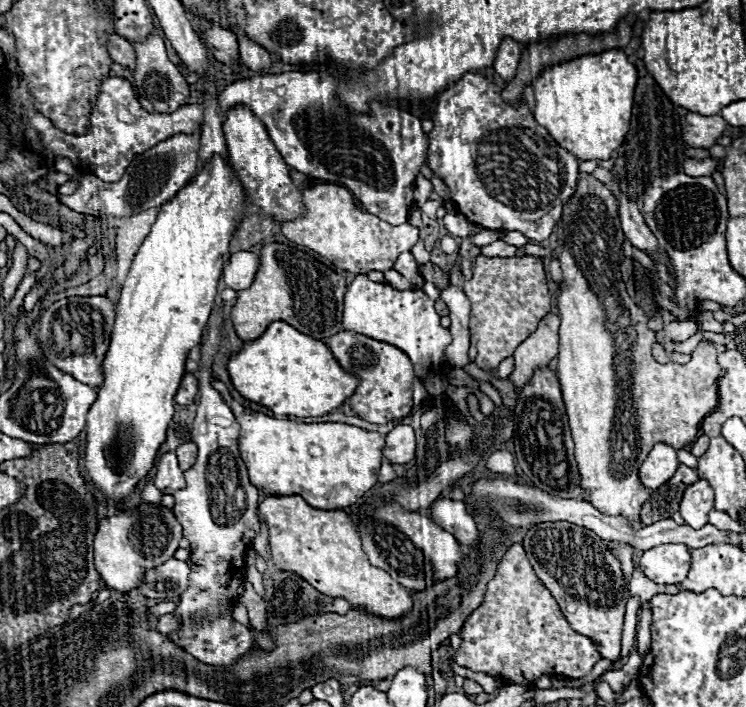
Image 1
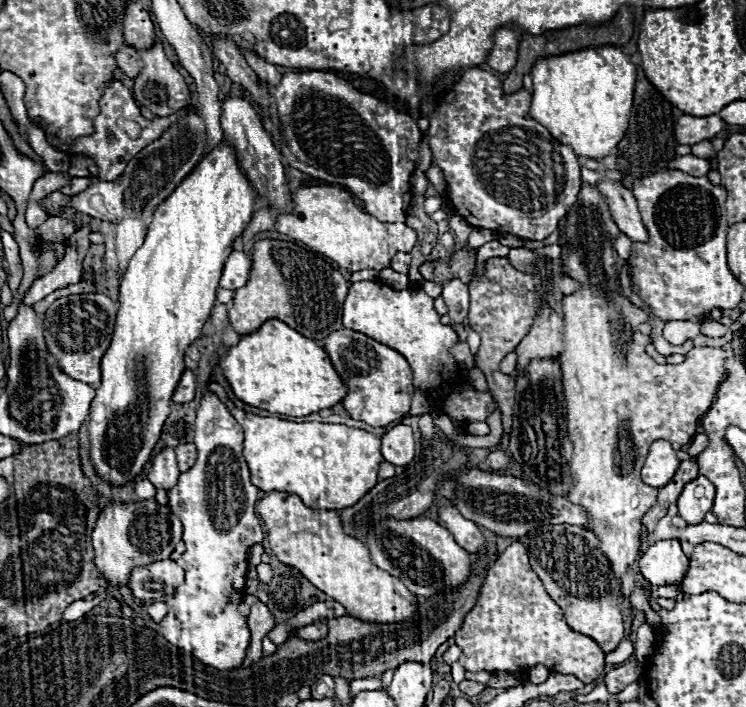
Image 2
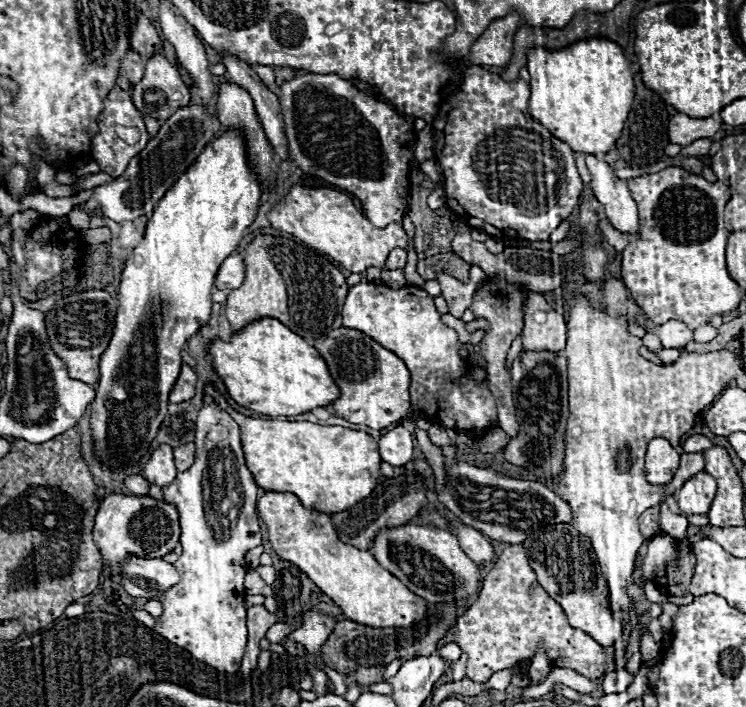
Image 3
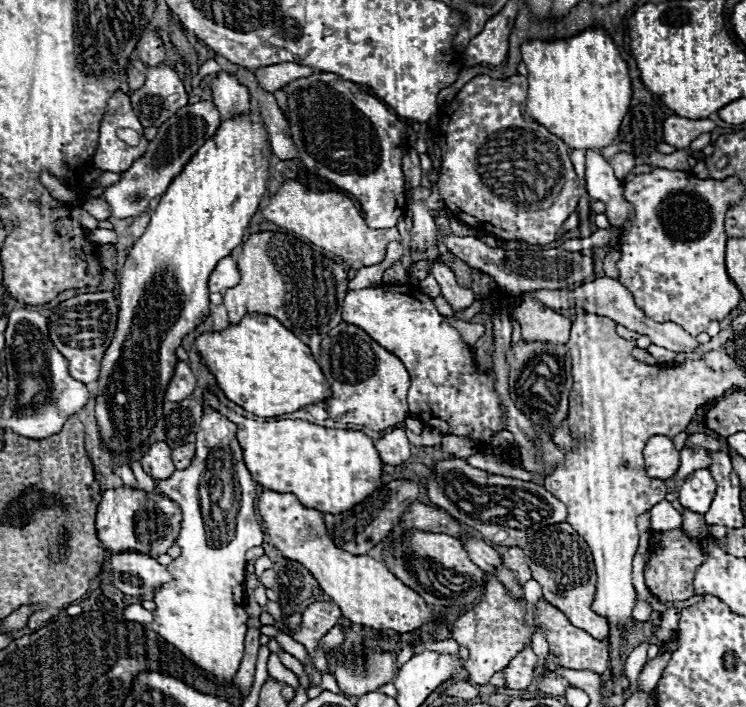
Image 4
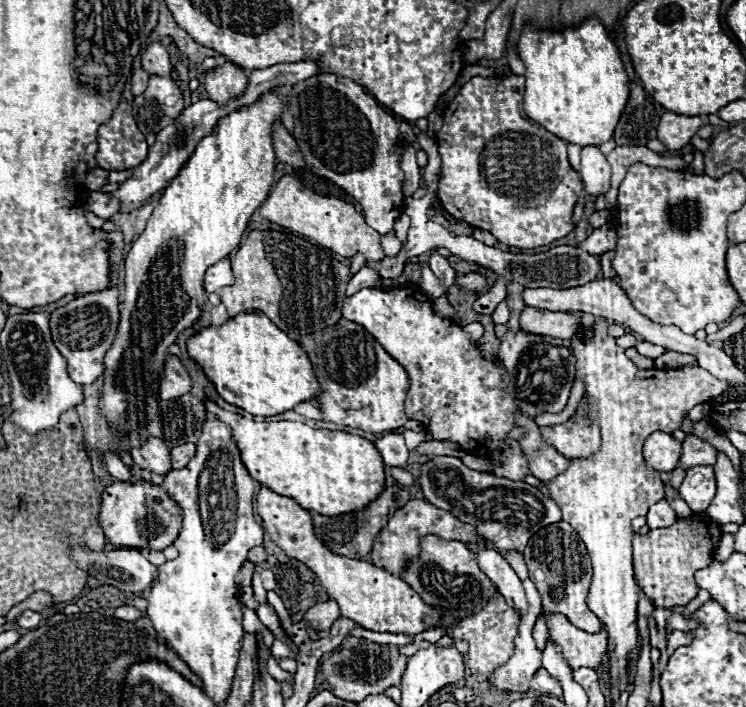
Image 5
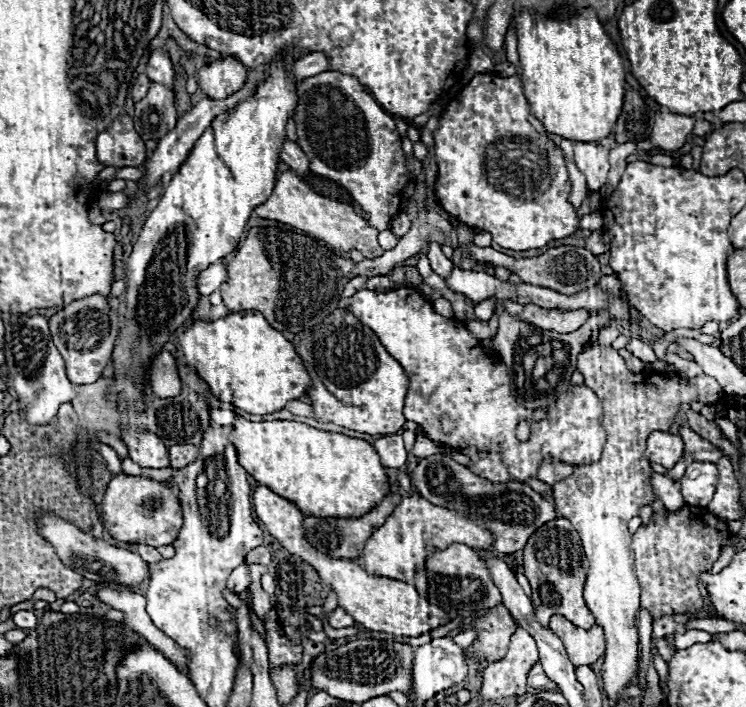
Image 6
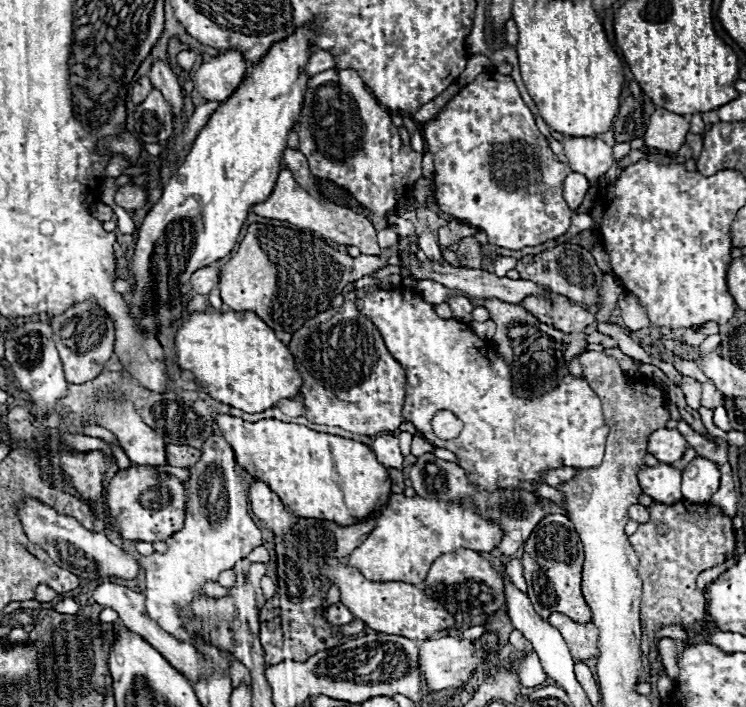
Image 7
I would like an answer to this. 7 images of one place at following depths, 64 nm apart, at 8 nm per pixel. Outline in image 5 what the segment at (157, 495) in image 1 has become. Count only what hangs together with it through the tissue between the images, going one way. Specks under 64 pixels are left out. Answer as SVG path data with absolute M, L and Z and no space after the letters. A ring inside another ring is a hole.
M106 452L106 466L108 466L108 472L110 472L116 480L132 482L130 468L128 468L120 458L116 458L116 454L114 454L114 452Z

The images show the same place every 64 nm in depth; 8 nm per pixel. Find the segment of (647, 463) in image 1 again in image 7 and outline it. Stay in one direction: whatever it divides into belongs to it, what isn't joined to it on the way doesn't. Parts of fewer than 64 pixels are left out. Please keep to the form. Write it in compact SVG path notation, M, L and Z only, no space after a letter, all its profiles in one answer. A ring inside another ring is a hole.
M662 428L662 430L652 432L648 440L648 454L656 456L662 464L674 464L676 460L682 458L686 448L688 444L684 436L680 436L678 430Z

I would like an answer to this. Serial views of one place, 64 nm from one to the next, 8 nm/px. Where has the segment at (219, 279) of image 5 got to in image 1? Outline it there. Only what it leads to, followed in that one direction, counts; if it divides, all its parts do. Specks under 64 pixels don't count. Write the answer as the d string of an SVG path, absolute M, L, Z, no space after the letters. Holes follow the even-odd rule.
M248 250L232 254L230 262L224 266L224 284L234 290L246 290L252 286L256 272L260 268L260 256Z

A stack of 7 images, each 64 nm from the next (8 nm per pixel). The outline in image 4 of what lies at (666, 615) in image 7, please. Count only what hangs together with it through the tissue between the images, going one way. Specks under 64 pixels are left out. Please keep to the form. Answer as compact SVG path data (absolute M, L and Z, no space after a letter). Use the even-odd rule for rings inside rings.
M682 530L662 532L662 534L658 534L658 540L660 540L660 548L646 554L644 576L646 576L648 590L666 602L692 598L694 596L694 588L692 588L694 572L704 562L704 552L700 548L702 542L688 538Z

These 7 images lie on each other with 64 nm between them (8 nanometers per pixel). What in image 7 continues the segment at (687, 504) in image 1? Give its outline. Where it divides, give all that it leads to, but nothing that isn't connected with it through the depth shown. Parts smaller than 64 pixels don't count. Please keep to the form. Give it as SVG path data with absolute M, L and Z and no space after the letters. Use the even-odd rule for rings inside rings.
M694 458L682 470L682 496L684 500L694 504L706 504L716 492L718 482L720 482L718 464L704 458Z

